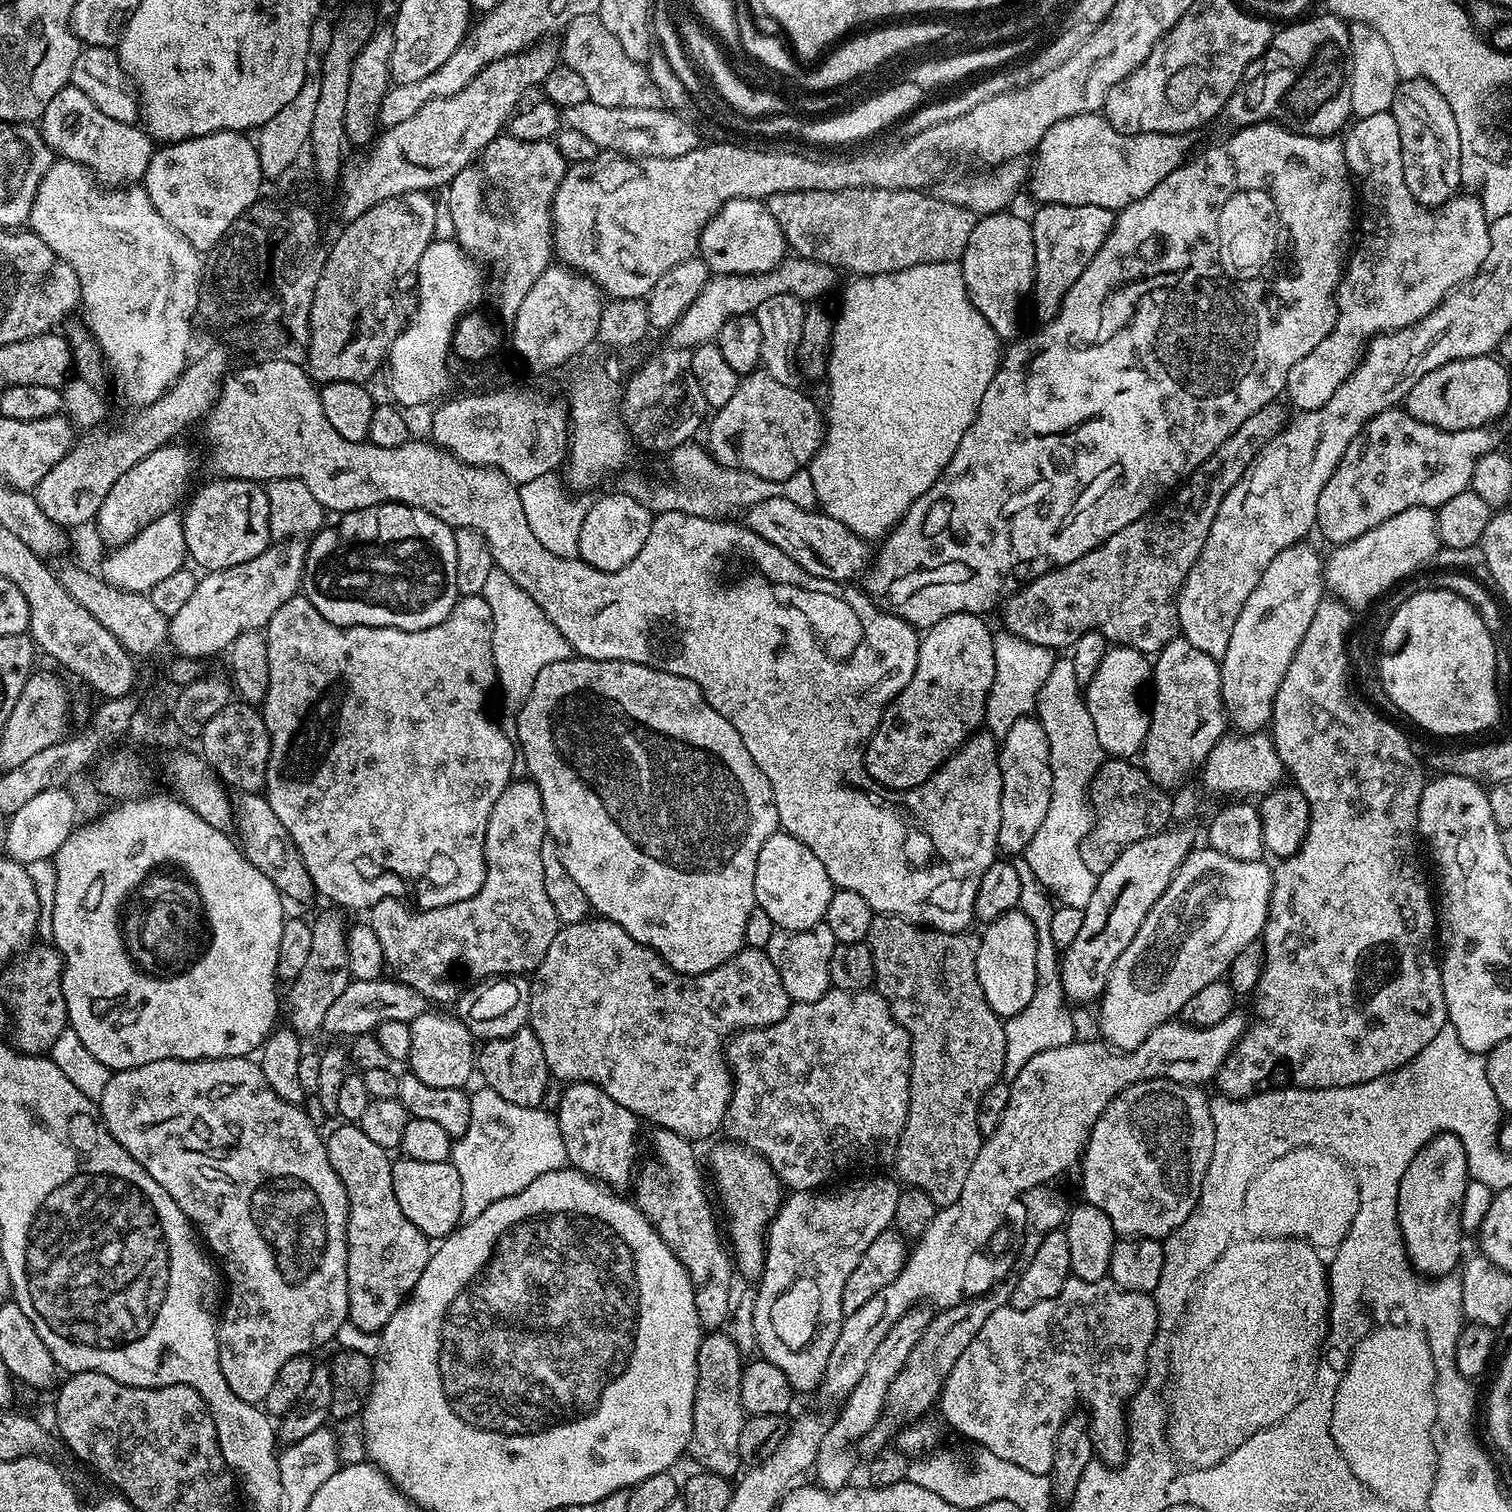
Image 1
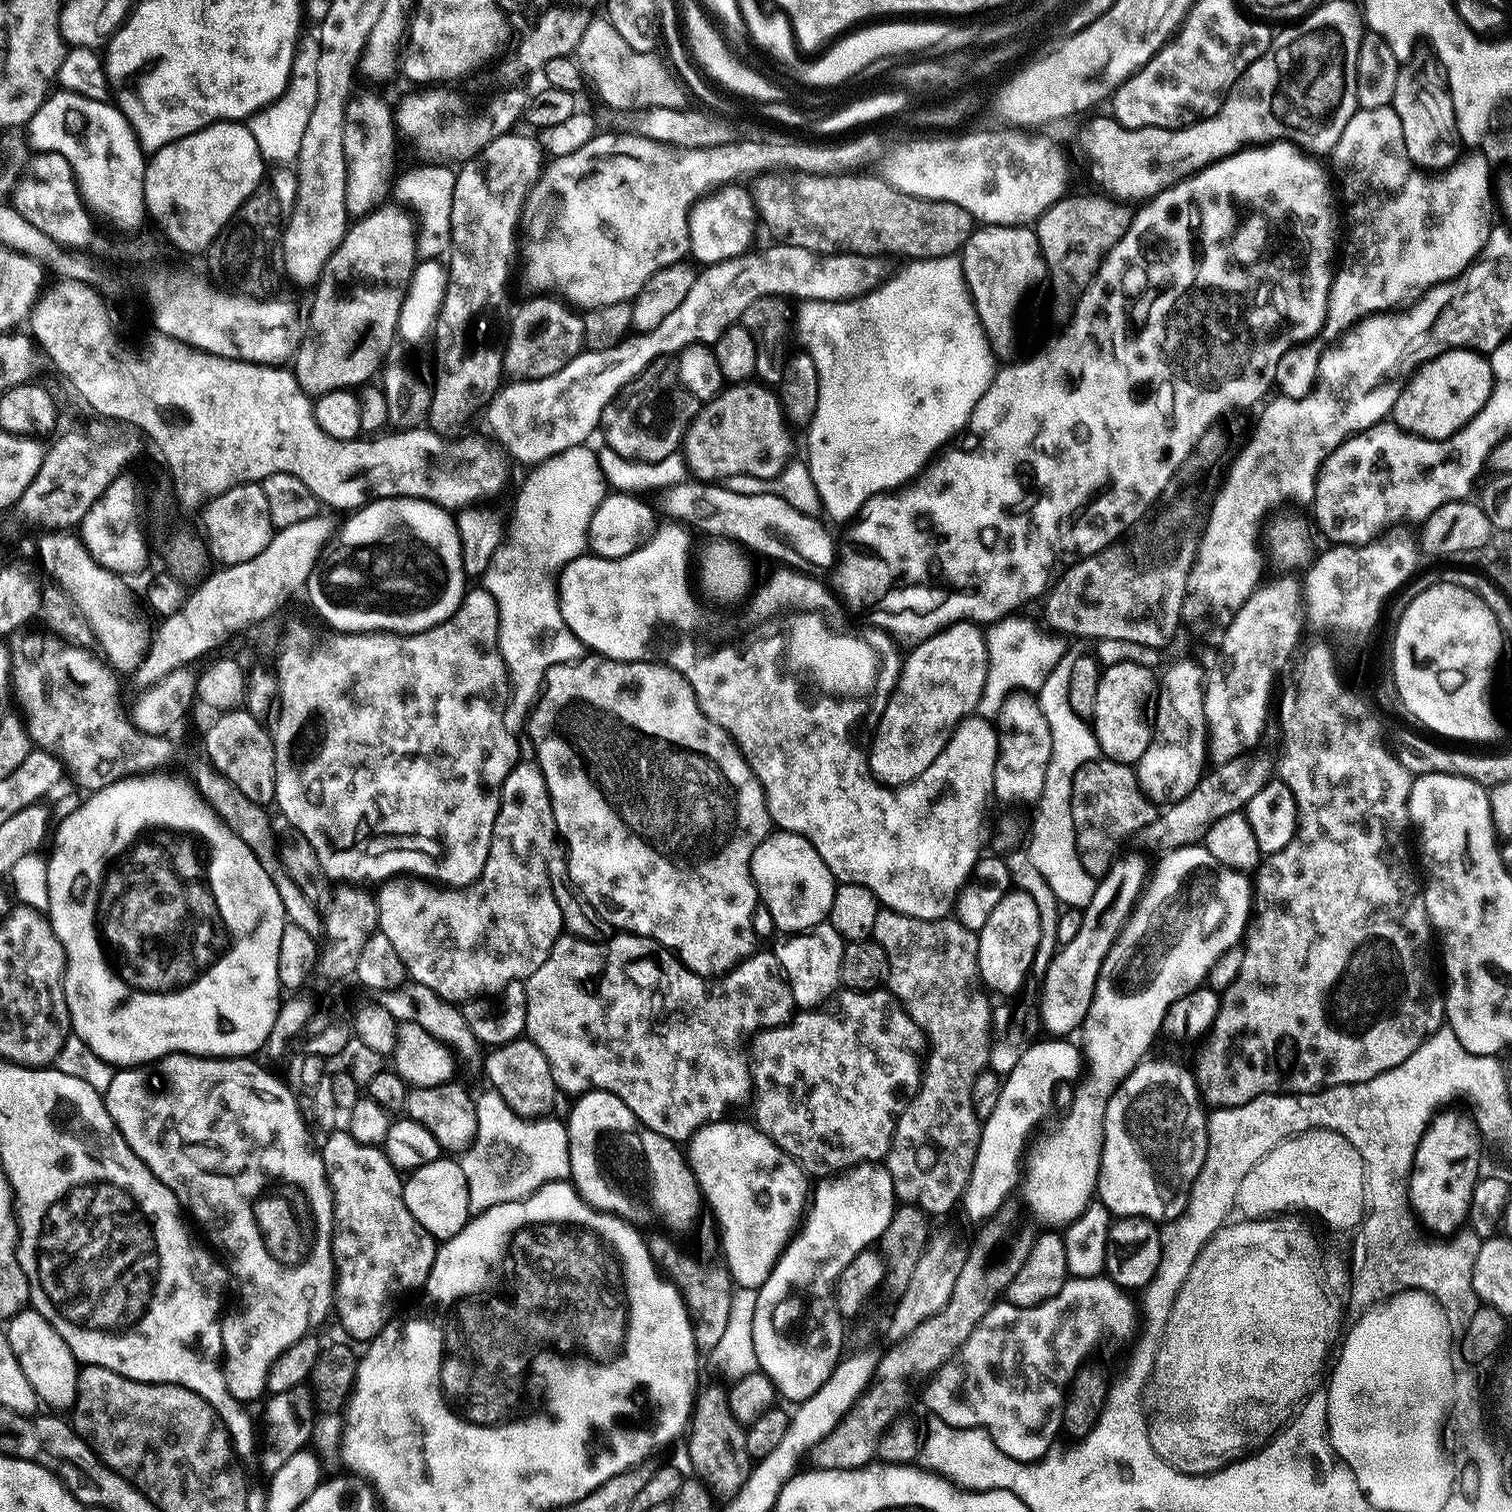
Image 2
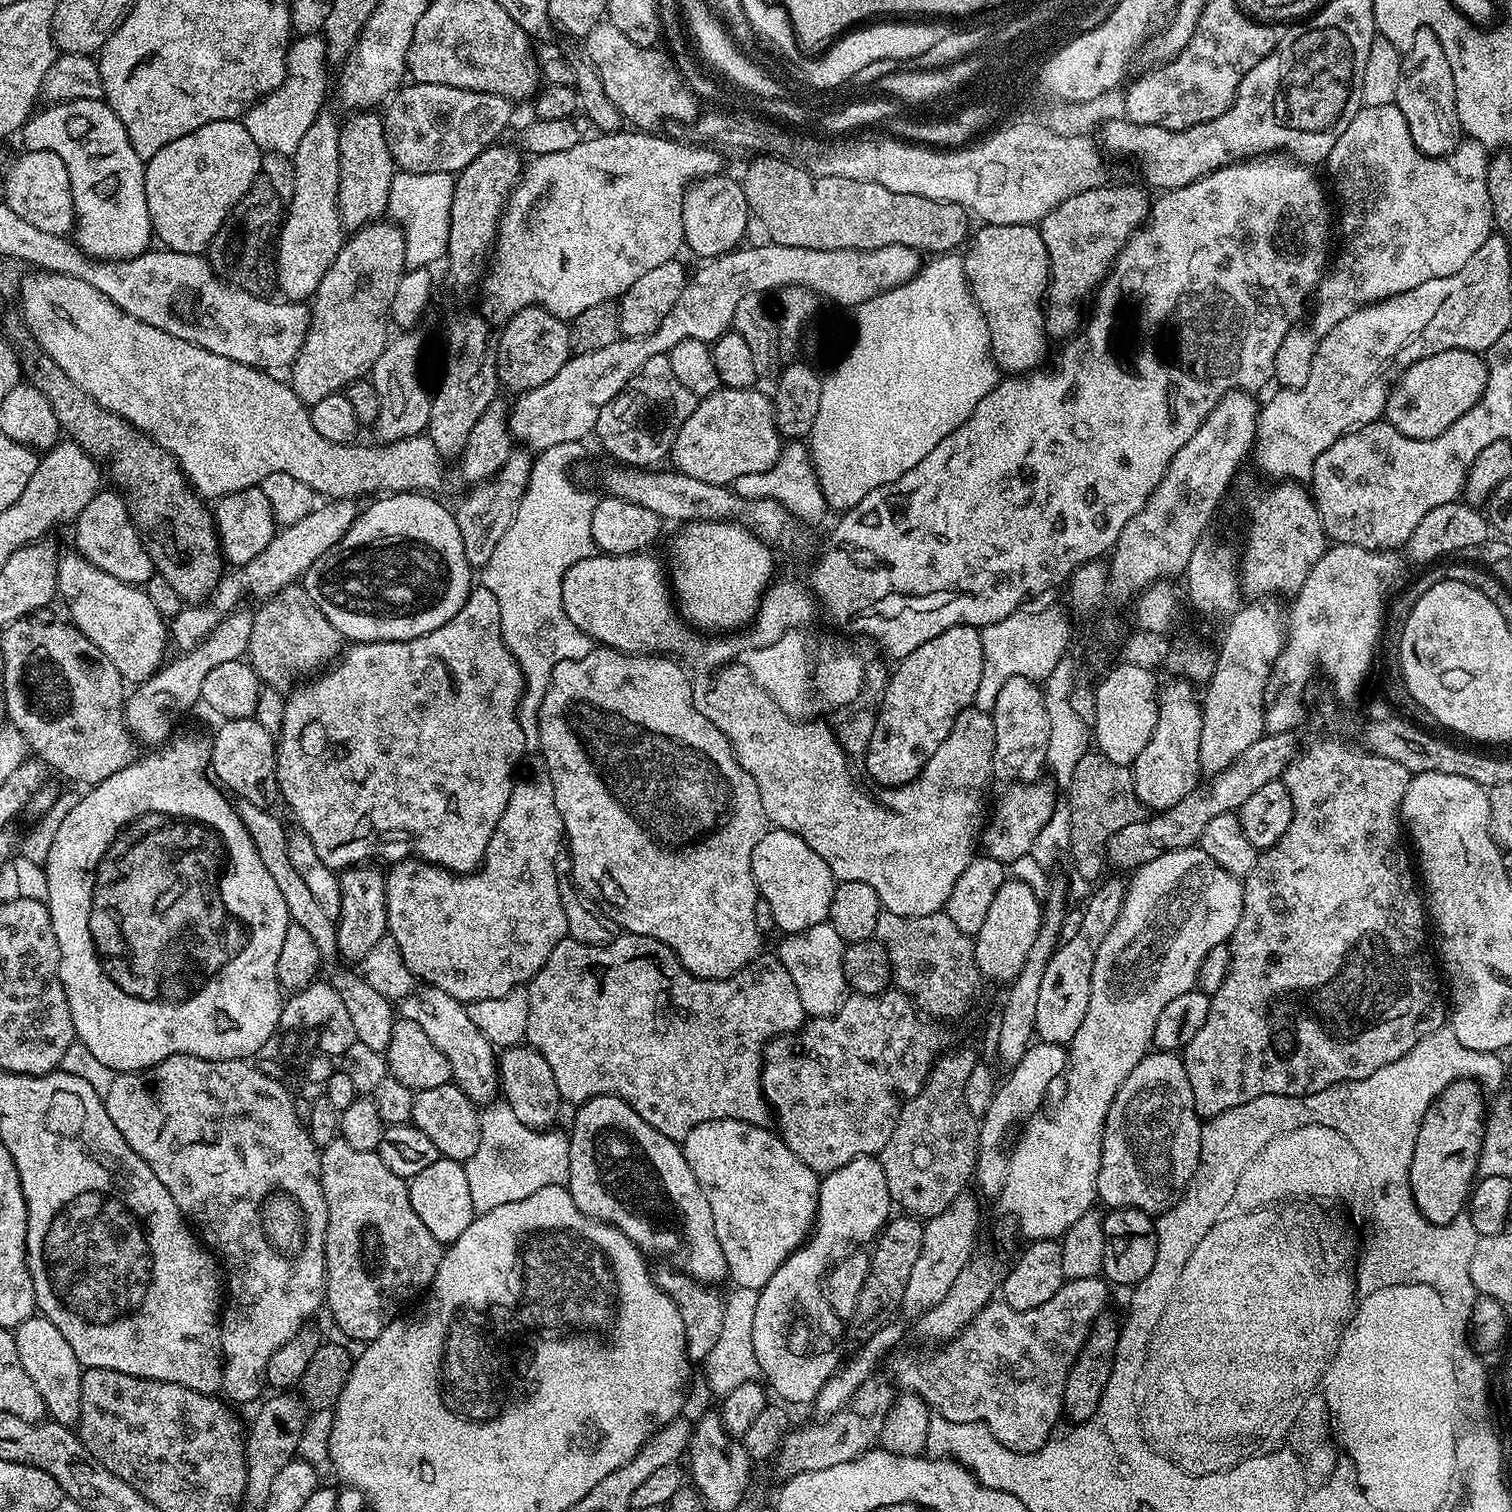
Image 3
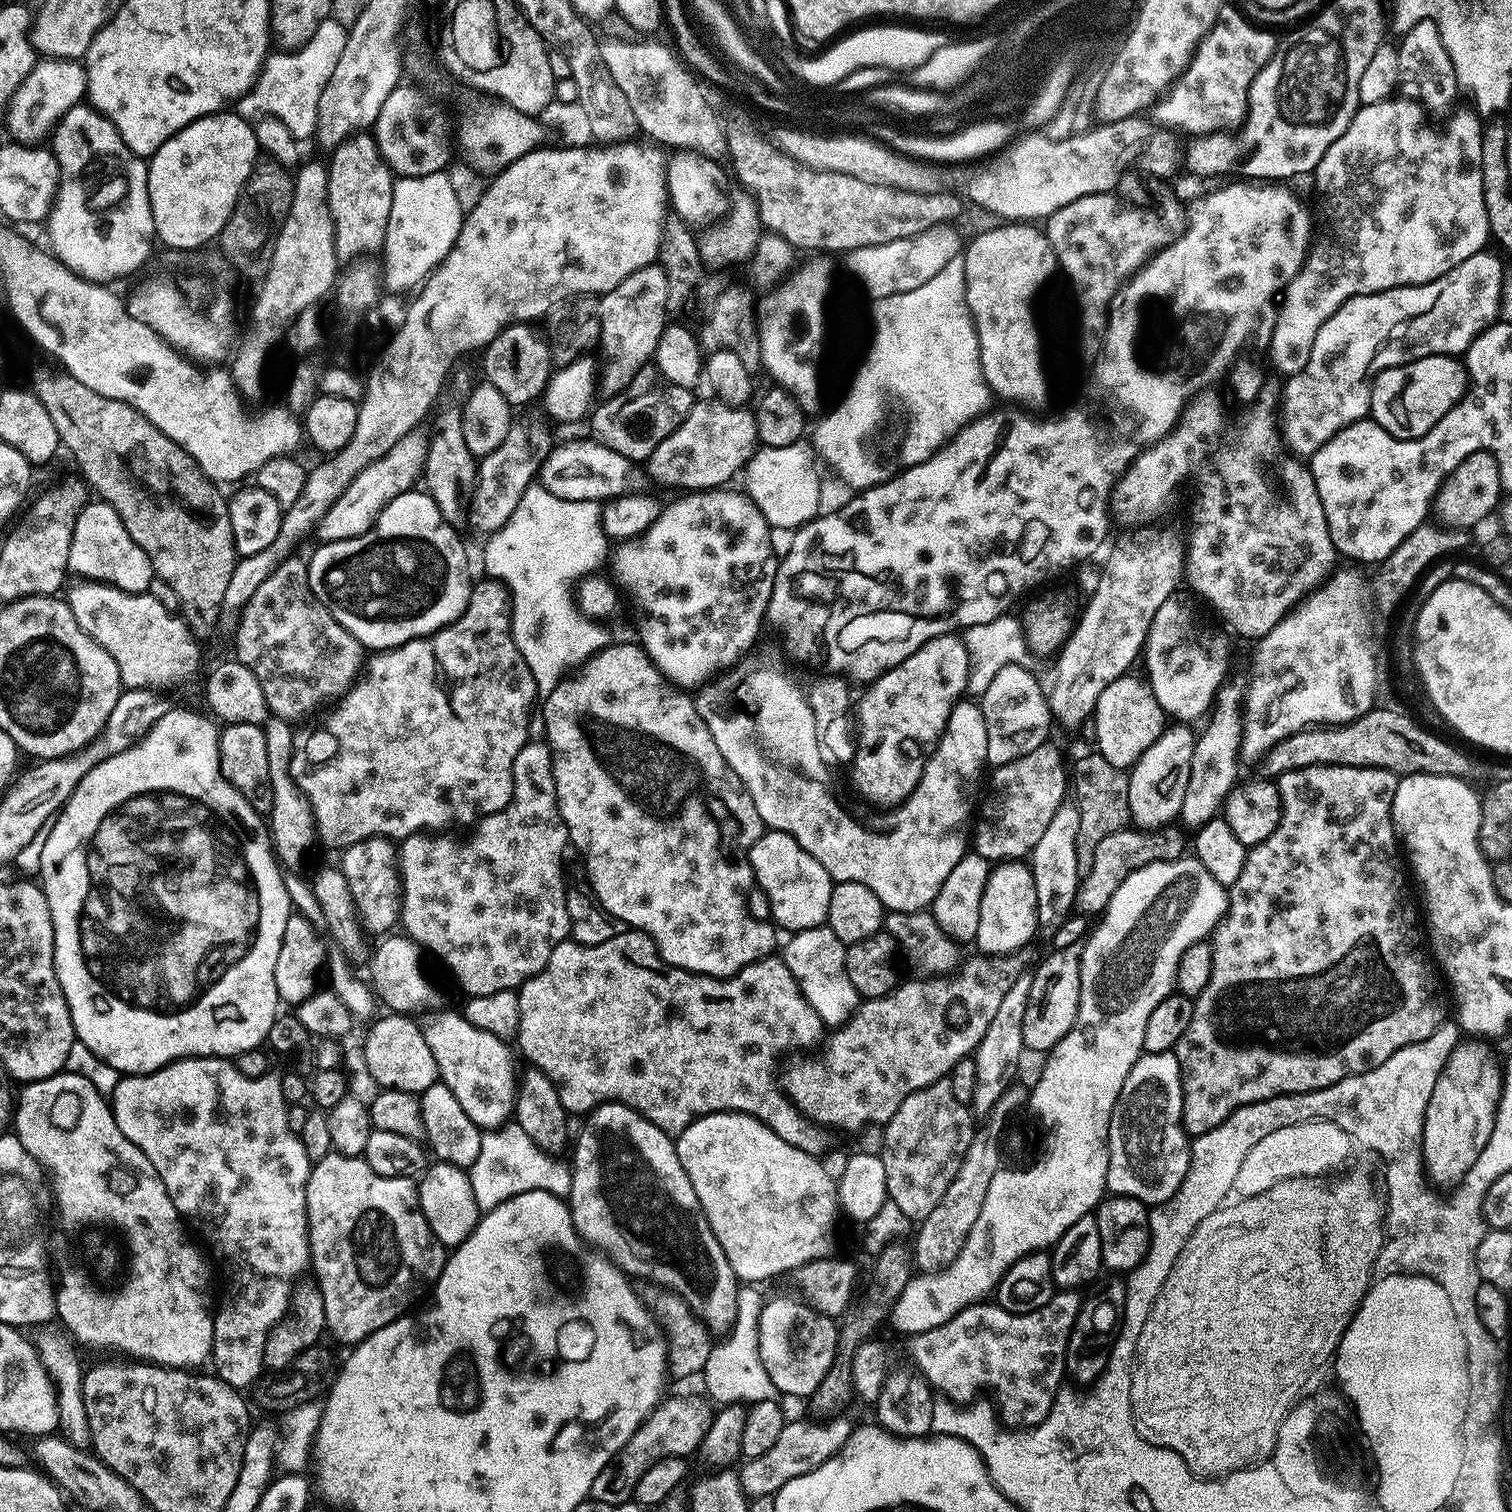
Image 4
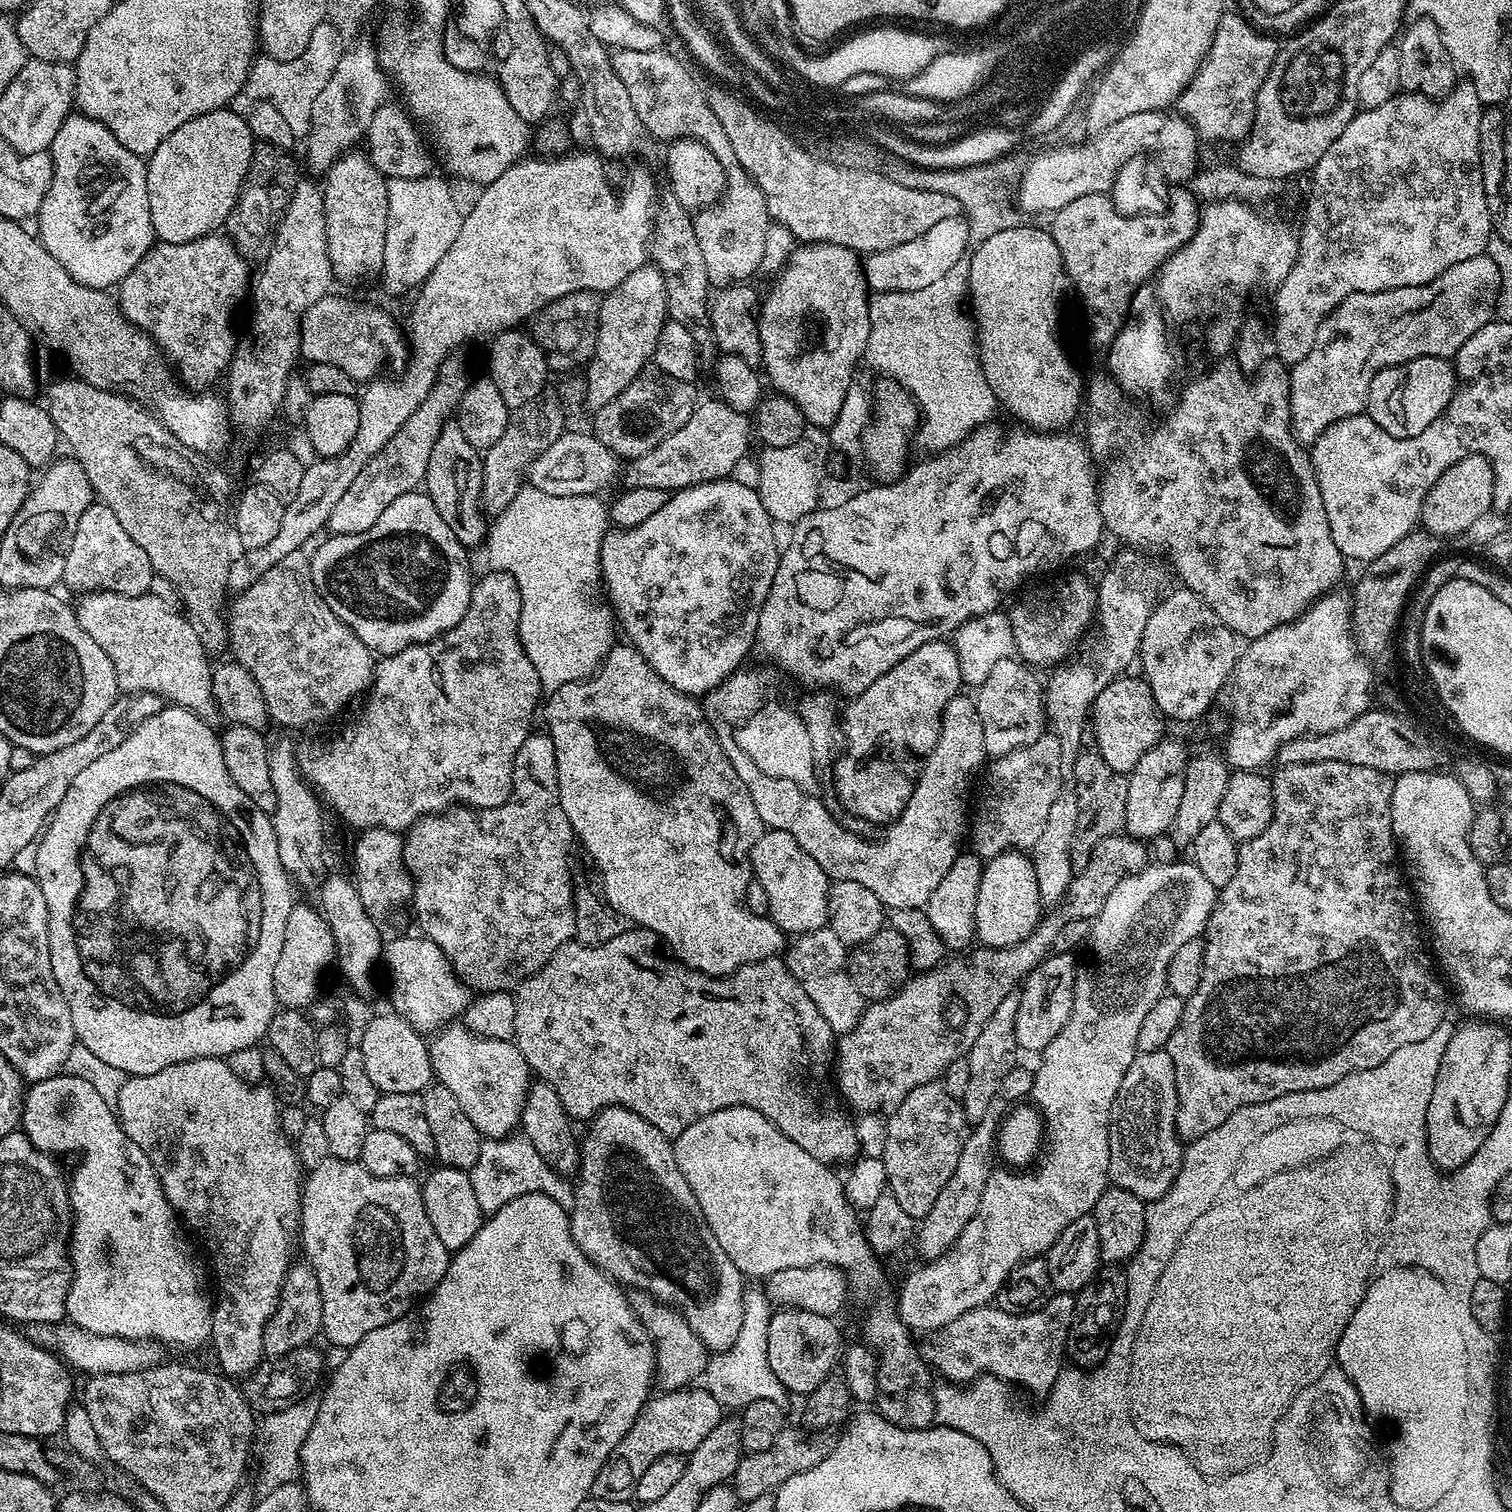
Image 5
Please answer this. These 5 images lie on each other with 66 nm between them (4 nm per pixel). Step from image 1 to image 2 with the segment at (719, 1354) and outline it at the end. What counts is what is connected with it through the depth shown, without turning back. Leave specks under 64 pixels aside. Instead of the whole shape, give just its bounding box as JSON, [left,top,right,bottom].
[687,1384,750,1498]

